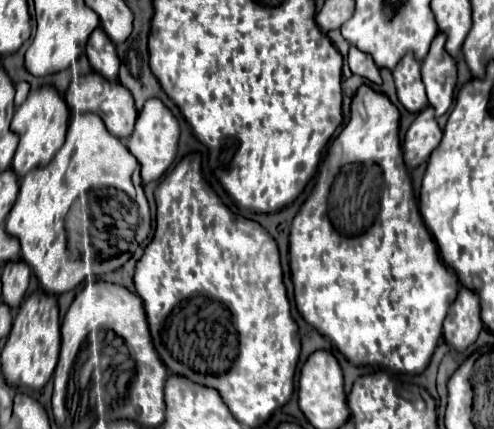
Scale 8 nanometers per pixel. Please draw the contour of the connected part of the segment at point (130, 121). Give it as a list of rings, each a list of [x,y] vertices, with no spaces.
[[[98,73],[76,75],[70,83],[70,87],[68,87],[66,103],[68,103],[70,111],[74,111],[74,113],[94,113],[94,115],[98,115],[104,121],[106,129],[118,139],[128,139],[134,131],[138,113],[136,113],[136,107],[132,105],[132,97],[128,97],[128,93],[124,93],[124,89],[120,89],[120,83],[104,81],[104,77],[100,77]]]

